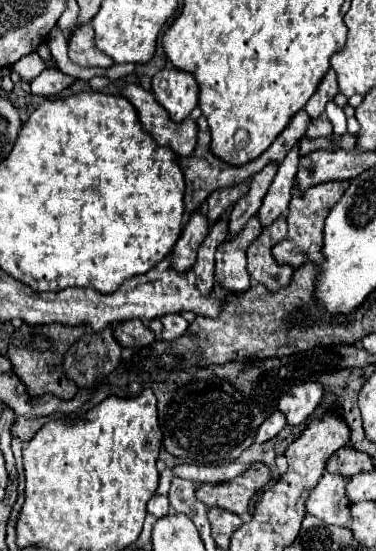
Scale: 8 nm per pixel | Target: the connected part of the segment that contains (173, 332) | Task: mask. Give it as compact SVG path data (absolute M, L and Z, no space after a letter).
M166 315L166 317L162 317L162 323L164 323L162 337L166 341L180 337L186 331L186 327L188 327L188 321L182 315Z

